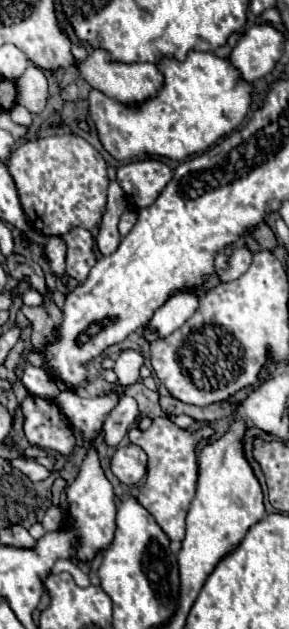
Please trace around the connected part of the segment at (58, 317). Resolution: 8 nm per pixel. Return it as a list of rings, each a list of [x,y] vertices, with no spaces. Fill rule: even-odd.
[[[48,299],[42,307],[22,307],[22,313],[32,323],[32,349],[46,351],[46,343],[54,339],[54,331],[58,331],[58,323],[62,323],[62,311]]]

